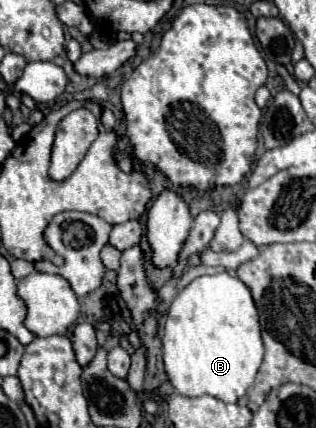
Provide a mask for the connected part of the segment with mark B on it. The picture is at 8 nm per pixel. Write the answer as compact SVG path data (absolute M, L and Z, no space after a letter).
M228 272L200 276L192 280L182 292L178 292L174 302L170 304L162 336L162 358L166 376L178 394L192 398L210 394L228 404L238 402L252 386L256 372L262 364L262 356L264 346L260 338L258 312L248 286L240 278L234 278Z

